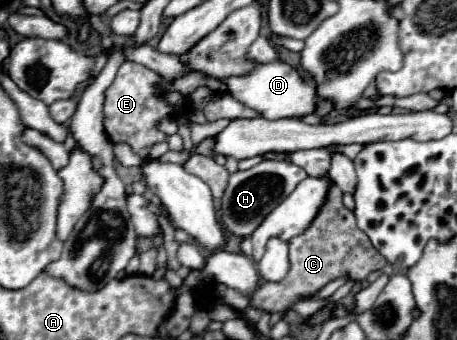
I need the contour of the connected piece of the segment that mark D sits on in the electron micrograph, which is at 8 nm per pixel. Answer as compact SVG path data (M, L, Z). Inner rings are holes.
M279 60L269 62L269 64L259 64L249 74L227 78L225 84L229 88L229 94L235 100L245 104L247 108L253 108L253 110L261 112L269 120L277 120L277 118L301 118L301 116L313 112L313 106L317 102L313 80L305 78L303 74L299 74L299 70L295 70L289 64L279 62Z

